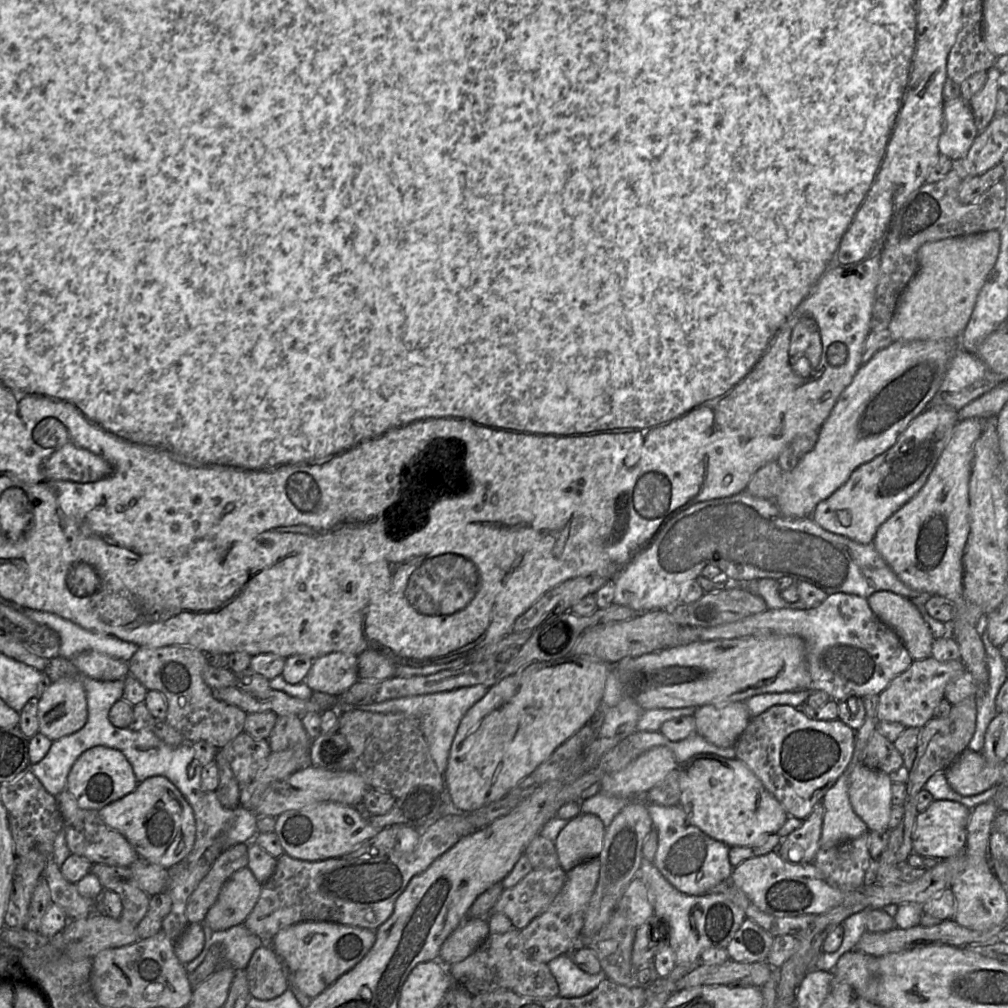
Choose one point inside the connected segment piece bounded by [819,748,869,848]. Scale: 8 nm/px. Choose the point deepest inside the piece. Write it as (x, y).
(840, 823)

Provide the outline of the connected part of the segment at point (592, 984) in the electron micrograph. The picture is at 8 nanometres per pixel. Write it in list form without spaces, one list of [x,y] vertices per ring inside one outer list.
[[[562,954],[547,965],[558,984],[559,996],[564,998],[584,996],[607,979],[603,970],[597,974],[589,974],[581,970],[570,954]]]

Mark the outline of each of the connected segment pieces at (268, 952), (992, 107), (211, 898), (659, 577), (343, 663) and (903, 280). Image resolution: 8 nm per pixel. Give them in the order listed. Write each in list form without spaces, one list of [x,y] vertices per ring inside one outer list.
[[[262,945],[253,953],[244,971],[253,998],[271,1000],[288,989],[287,970],[268,945]]]
[[[991,67],[987,71],[983,88],[968,101],[979,132],[983,131],[997,114],[996,101],[1000,74],[998,68]]]
[[[246,843],[236,844],[221,851],[188,899],[186,918],[189,924],[201,924],[204,921],[224,884],[236,871],[247,867],[247,864]]]
[[[746,491],[739,494],[707,500],[689,506],[669,518],[661,527],[653,541],[617,575],[613,603],[629,607],[637,612],[669,609],[680,603],[687,585],[696,579],[706,565],[717,567],[732,583],[744,584],[755,595],[762,597],[770,607],[804,609],[802,602],[787,602],[780,596],[775,579],[789,577],[794,582],[808,583],[828,596],[844,593],[868,598],[877,591],[890,591],[909,599],[920,611],[928,624],[934,639],[945,637],[950,632],[950,624],[934,619],[924,608],[924,603],[932,596],[914,590],[903,583],[878,553],[873,543],[860,544],[847,537],[829,532],[818,526],[811,517],[787,517],[772,500],[753,497]]]
[[[332,652],[313,660],[303,682],[313,692],[338,696],[357,681],[357,656]]]
[[[955,169],[935,183],[924,183],[903,203],[887,235],[870,320],[870,329],[889,326],[898,299],[918,268],[917,252],[926,242],[998,230],[1005,219],[1007,200],[1003,180],[994,183],[973,202],[963,204],[958,193],[963,179]]]

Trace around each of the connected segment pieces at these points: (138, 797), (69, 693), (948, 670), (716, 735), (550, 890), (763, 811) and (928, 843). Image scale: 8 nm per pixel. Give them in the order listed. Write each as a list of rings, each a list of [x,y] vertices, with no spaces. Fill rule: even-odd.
[[[164,776],[147,778],[140,782],[133,792],[99,810],[80,808],[66,789],[56,796],[56,801],[64,825],[101,820],[108,827],[120,832],[139,857],[166,869],[183,862],[195,843],[196,824],[193,810],[179,789]]]
[[[86,676],[62,677],[52,682],[38,699],[39,732],[50,740],[55,741],[73,734],[86,724],[88,710],[83,677]]]
[[[929,656],[921,660],[914,660],[878,695],[877,722],[900,723],[906,728],[922,728],[929,720],[934,718],[935,709],[944,699],[946,685],[965,671],[967,670],[961,659],[940,662]]]
[[[745,701],[732,702],[725,706],[704,705],[695,710],[693,717],[696,725],[695,733],[720,748],[734,747],[751,719]]]
[[[561,867],[533,869],[516,885],[503,889],[487,916],[502,913],[516,929],[522,930],[548,909],[565,880],[566,872]]]
[[[697,754],[679,767],[679,806],[687,814],[689,823],[729,848],[758,844],[765,837],[777,834],[789,818],[778,800],[738,759]]]
[[[933,801],[916,817],[912,830],[912,851],[922,858],[941,860],[954,856],[965,849],[970,809],[952,801]]]

